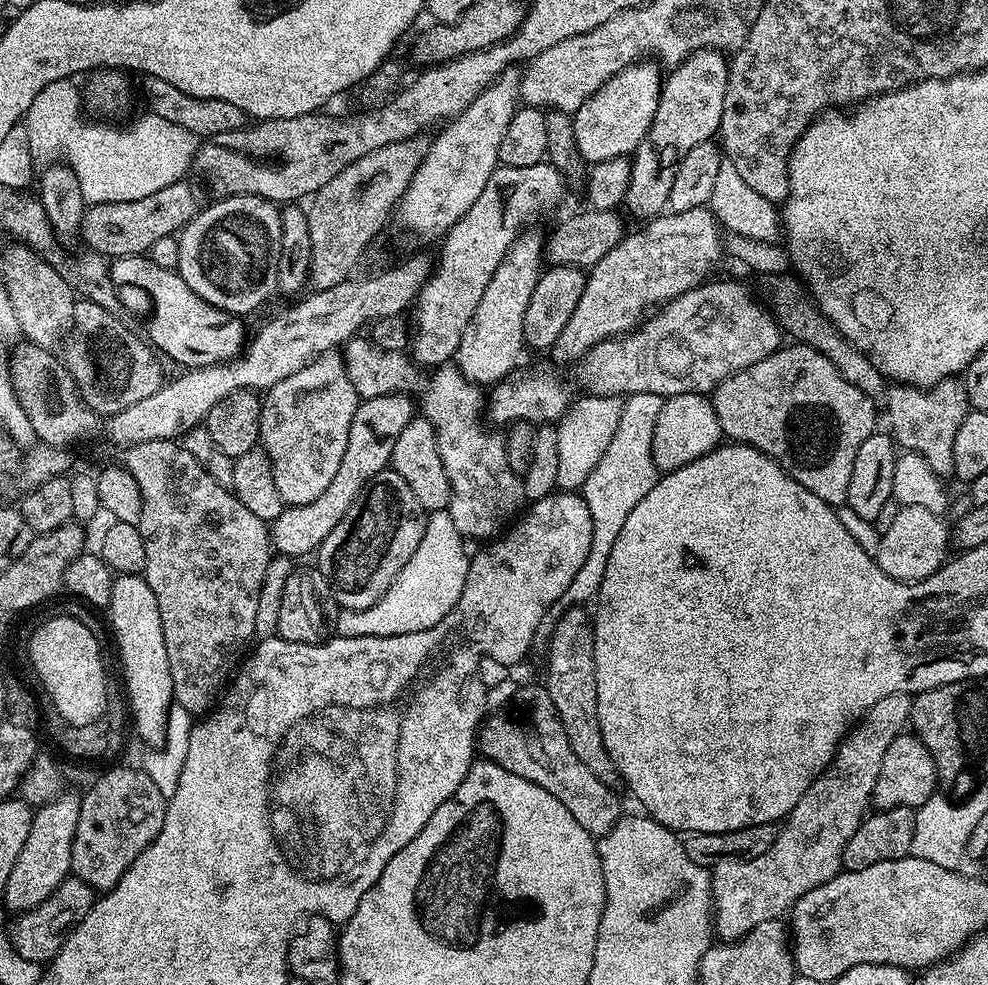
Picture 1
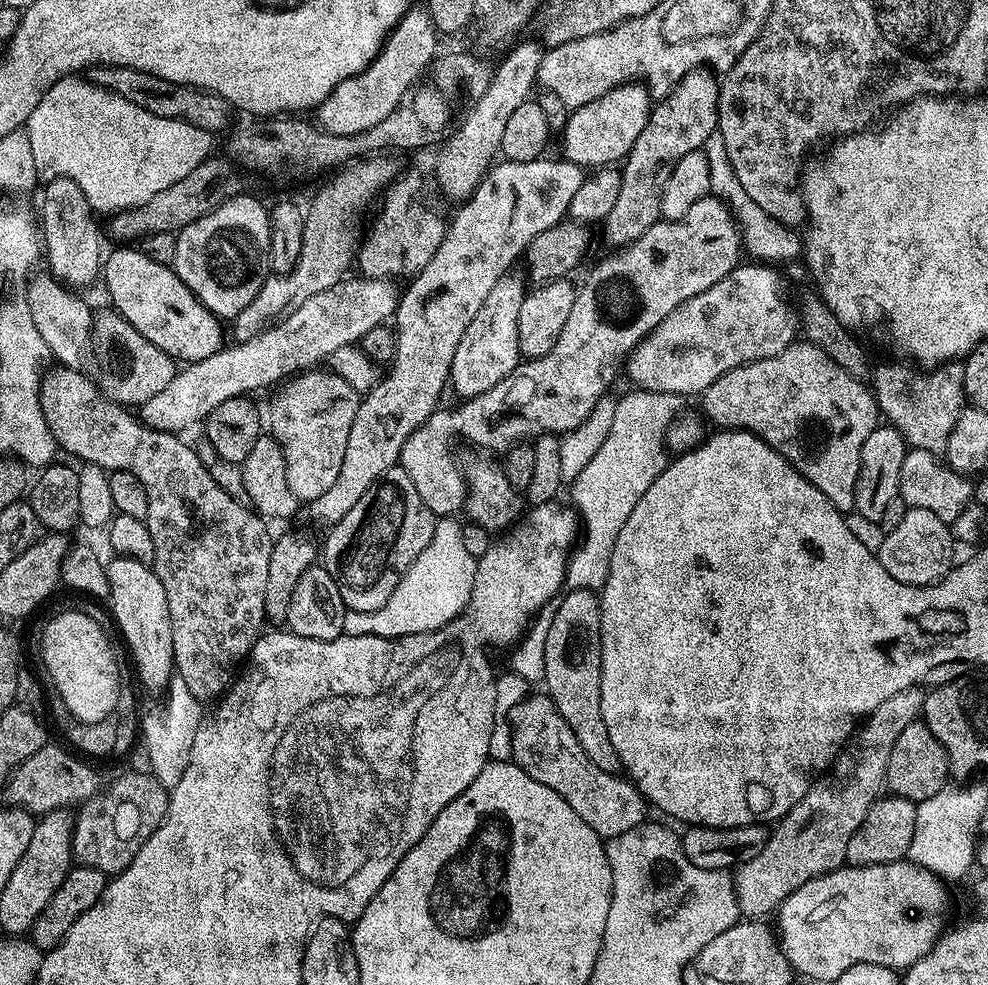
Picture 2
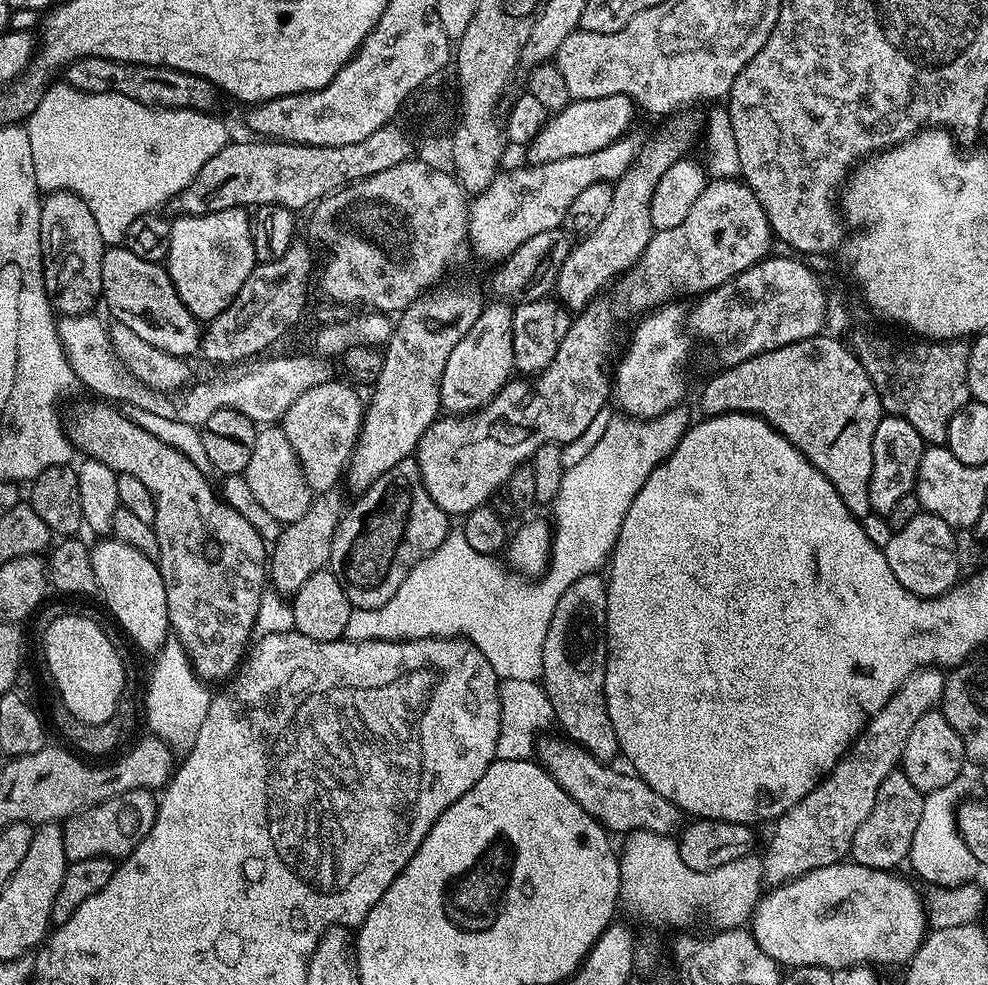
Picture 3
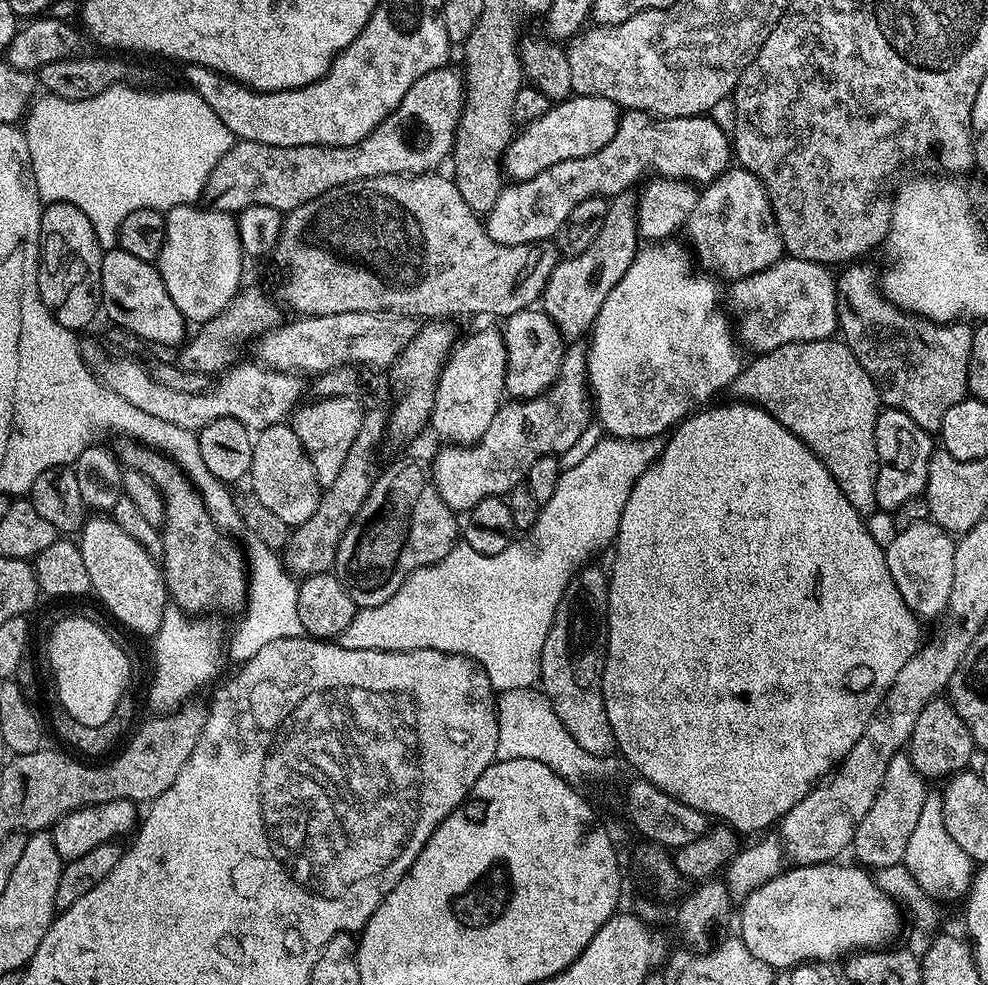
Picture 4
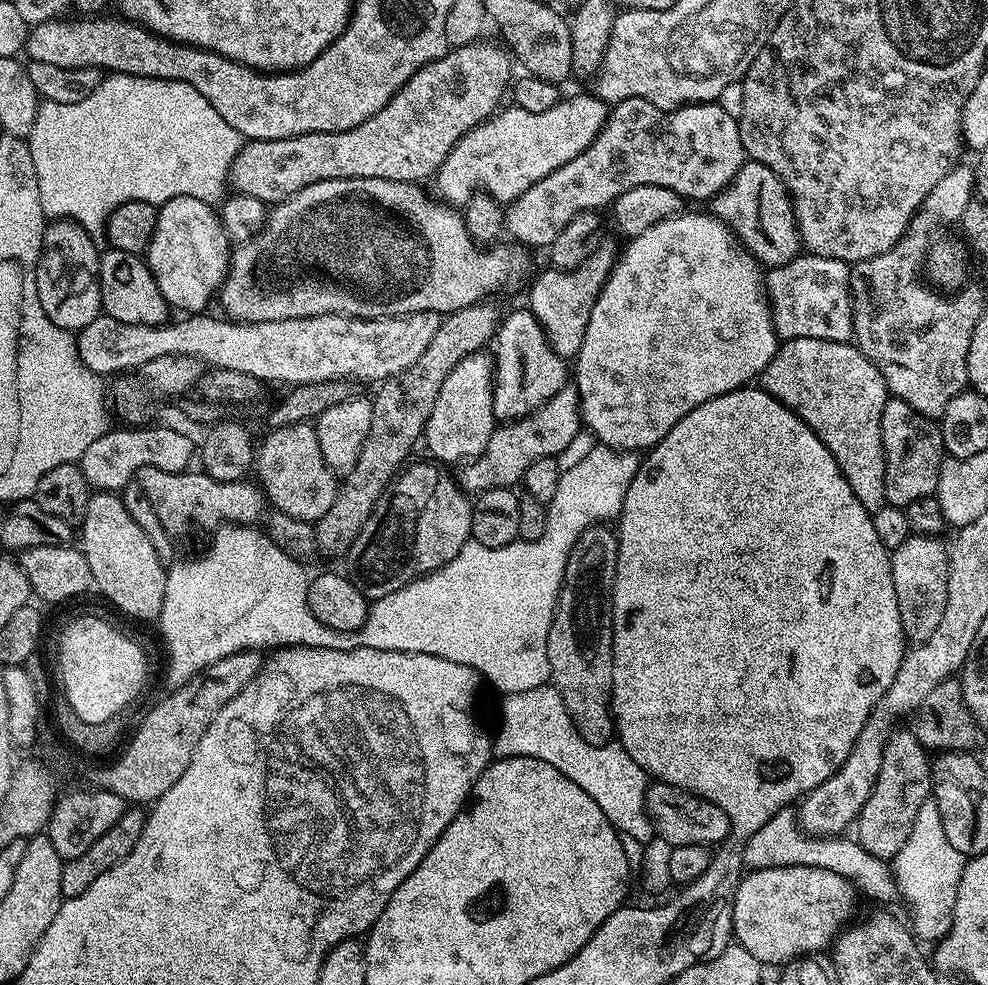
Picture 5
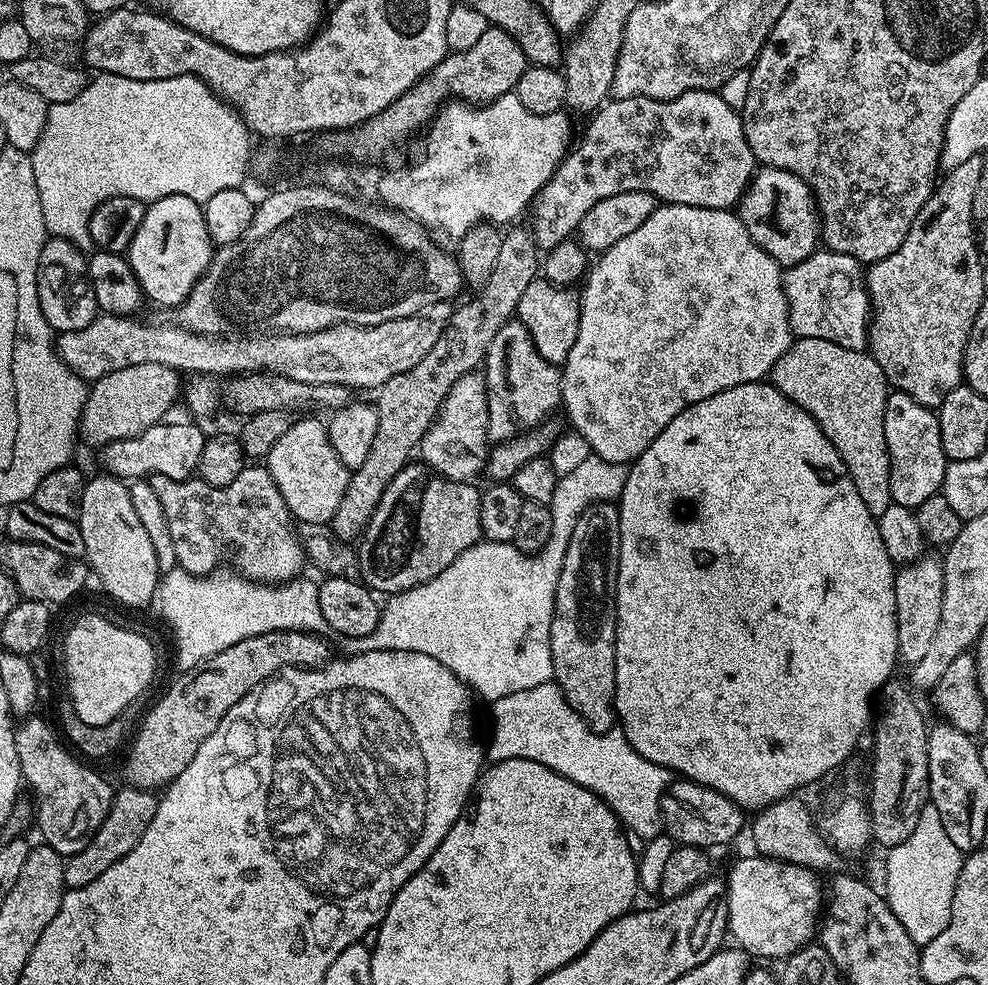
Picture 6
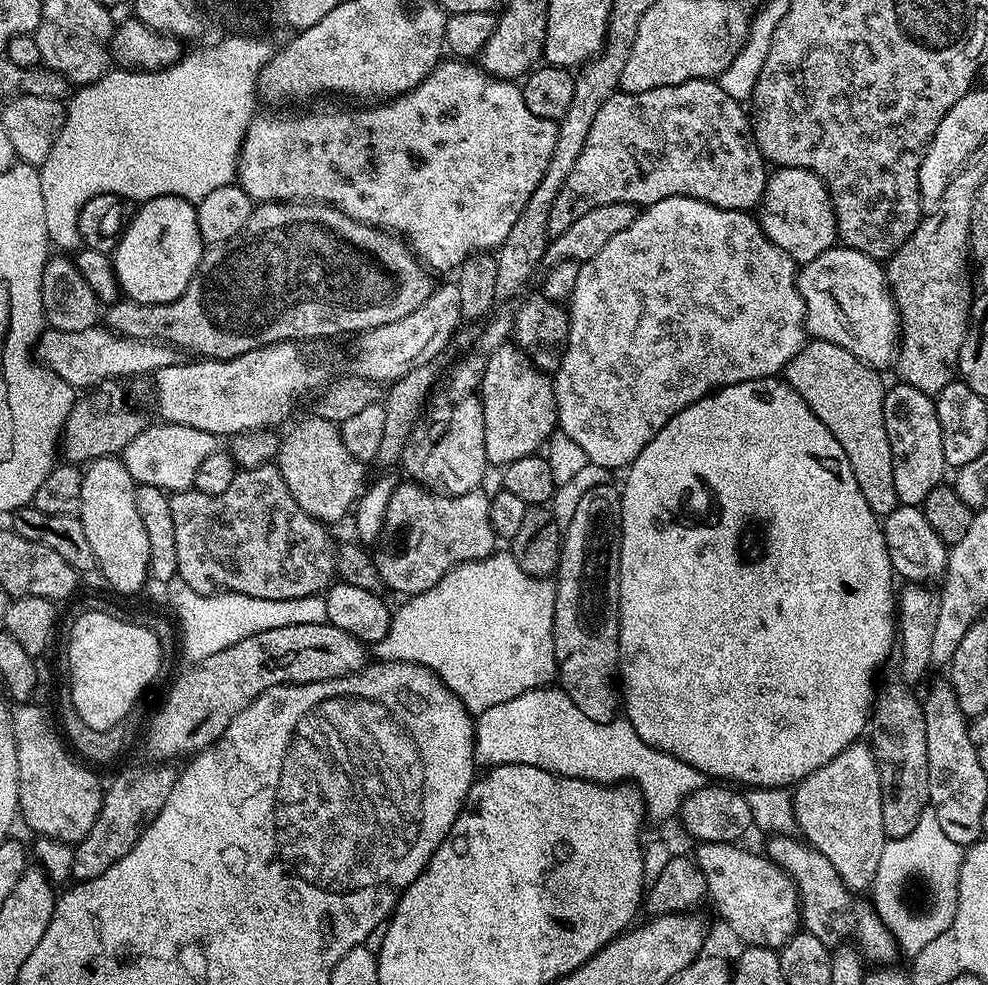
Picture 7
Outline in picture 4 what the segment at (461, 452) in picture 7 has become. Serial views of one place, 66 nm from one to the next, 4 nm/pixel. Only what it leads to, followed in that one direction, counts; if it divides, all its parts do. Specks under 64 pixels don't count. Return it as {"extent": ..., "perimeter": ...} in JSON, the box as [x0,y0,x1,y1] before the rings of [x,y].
{"extent":[430,327,506,444],"perimeter":[[[499,327],[480,328],[473,336],[463,340],[453,347],[447,362],[440,369],[430,421],[431,431],[436,431],[448,444],[478,443],[482,434],[490,430],[490,422],[494,422],[494,414],[498,414],[506,396],[506,346],[503,331]]]}

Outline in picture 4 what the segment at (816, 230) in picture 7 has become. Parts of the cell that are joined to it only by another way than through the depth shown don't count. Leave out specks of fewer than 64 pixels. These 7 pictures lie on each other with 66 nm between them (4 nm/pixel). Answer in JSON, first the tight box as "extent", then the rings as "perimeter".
{"extent":[686,166,786,281],"perimeter":[[[739,166],[729,167],[713,184],[703,185],[698,206],[694,206],[694,214],[690,214],[686,225],[686,233],[692,239],[690,246],[698,261],[699,267],[704,270],[717,268],[724,276],[730,276],[731,281],[744,279],[746,276],[753,276],[778,261],[785,259],[786,249],[784,238],[780,233],[780,226],[776,221],[776,215],[772,213],[772,206],[768,203],[768,189],[750,170]]]}

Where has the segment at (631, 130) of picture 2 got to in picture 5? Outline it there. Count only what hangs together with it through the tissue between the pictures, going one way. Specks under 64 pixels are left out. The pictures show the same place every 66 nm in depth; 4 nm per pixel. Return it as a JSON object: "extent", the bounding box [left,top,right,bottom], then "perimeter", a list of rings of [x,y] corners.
{"extent":[435,94,609,206],"perimeter":[[[595,94],[561,98],[542,114],[530,114],[530,110],[515,106],[501,107],[452,147],[436,171],[435,195],[449,206],[463,206],[474,192],[483,190],[507,206],[526,194],[534,182],[542,182],[546,174],[566,166],[570,158],[578,158],[589,148],[603,130],[609,111],[609,105]]]}

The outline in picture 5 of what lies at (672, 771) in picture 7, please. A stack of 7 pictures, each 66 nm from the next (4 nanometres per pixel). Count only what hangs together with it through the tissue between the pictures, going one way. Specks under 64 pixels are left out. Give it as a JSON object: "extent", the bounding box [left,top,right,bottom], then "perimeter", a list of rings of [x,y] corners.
{"extent":[494,684,654,845],"perimeter":[[[543,684],[534,690],[509,692],[500,704],[500,729],[494,732],[497,757],[529,756],[550,762],[554,770],[562,770],[570,782],[582,786],[606,814],[621,837],[636,844],[651,845],[654,840],[652,819],[648,816],[650,777],[618,742],[591,744],[578,734],[558,690]]]}

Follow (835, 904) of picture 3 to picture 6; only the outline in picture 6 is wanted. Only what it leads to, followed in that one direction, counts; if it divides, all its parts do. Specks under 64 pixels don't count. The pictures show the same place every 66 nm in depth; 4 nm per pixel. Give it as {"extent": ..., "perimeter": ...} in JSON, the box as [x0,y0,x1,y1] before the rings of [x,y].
{"extent":[726,854,824,962],"perimeter":[[[751,854],[752,856],[744,856],[732,869],[729,870],[728,876],[726,875],[727,883],[727,899],[728,899],[728,929],[731,939],[736,940],[735,943],[739,947],[743,948],[748,953],[749,957],[756,958],[761,956],[764,960],[777,960],[777,962],[783,961],[785,958],[794,955],[800,949],[806,947],[807,944],[813,943],[814,937],[818,932],[818,921],[822,916],[822,903],[824,896],[822,888],[820,892],[820,880],[815,871],[811,868],[803,868],[801,864],[790,864],[786,860],[774,860],[770,856],[762,856],[759,854]]]}

